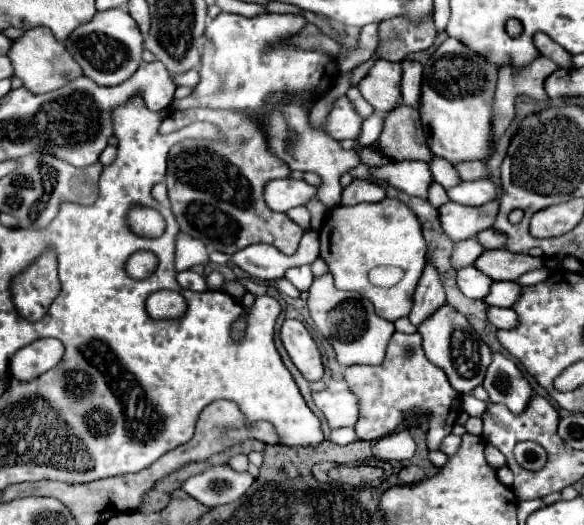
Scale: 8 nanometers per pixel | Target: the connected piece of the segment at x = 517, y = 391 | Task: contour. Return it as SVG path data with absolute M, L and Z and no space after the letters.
M493 354L483 388L489 392L489 400L493 404L503 404L513 414L521 414L533 398L533 390L523 372L515 366L513 360L501 354Z

